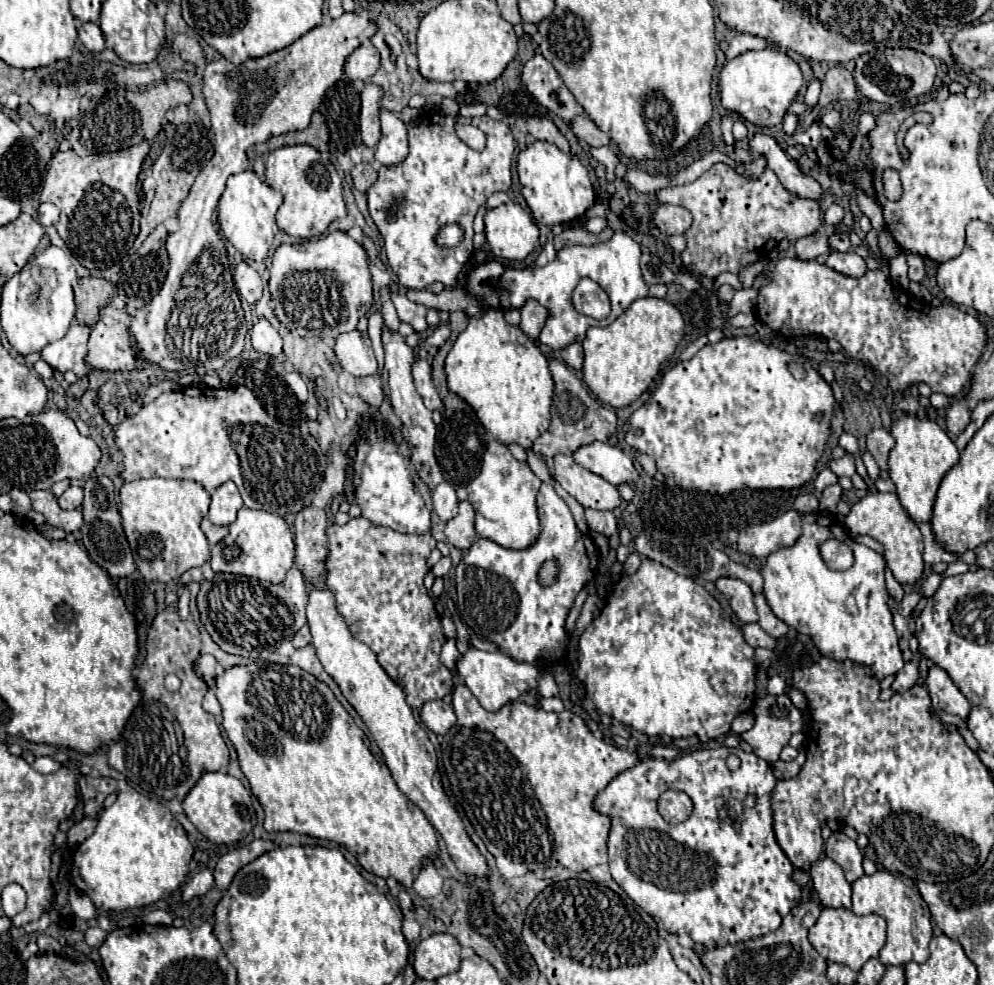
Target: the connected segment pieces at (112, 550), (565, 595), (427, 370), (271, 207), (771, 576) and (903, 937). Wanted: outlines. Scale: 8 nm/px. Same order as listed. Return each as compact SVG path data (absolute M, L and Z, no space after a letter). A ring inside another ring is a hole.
M93 476L85 482L85 500L83 500L83 516L85 524L81 528L83 534L83 546L89 552L89 558L99 564L103 570L109 572L111 578L123 578L131 576L135 570L135 562L131 556L131 548L127 544L125 532L121 528L121 516L117 508L117 496L113 490L113 482L107 476Z
M541 484L537 504L541 534L535 544L525 550L509 550L479 538L459 562L455 582L459 612L477 638L495 642L501 652L515 660L547 666L567 654L569 636L565 632L565 618L577 592L595 578L597 548L593 540L575 526L567 504L555 494L553 486ZM549 558L559 562L559 578L551 586L541 586L537 572Z
M415 358L413 362L413 382L429 410L441 410L441 398L431 380L431 366L425 358Z
M253 170L229 176L227 188L217 206L223 236L249 260L263 262L269 254L275 232L279 230L275 224L275 212L281 206L281 202L283 202L281 192L269 188L269 184L259 180Z
M805 514L801 538L791 548L781 548L767 558L767 564L761 570L765 580L763 594L775 616L797 632L813 636L813 640L817 640L817 648L821 648L827 658L871 666L871 676L875 680L883 680L903 668L903 656L893 628L893 614L887 606L883 568L883 556L853 542L837 520L823 514ZM829 538L843 540L853 548L855 564L851 568L833 572L825 566L819 549L821 543ZM851 594L854 595L857 610L845 612L843 604Z
M887 870L873 876L861 876L853 882L853 908L855 914L879 914L887 920L887 942L879 952L885 966L905 966L907 962L923 962L929 958L929 940L933 937L930 912L915 885L895 878Z

